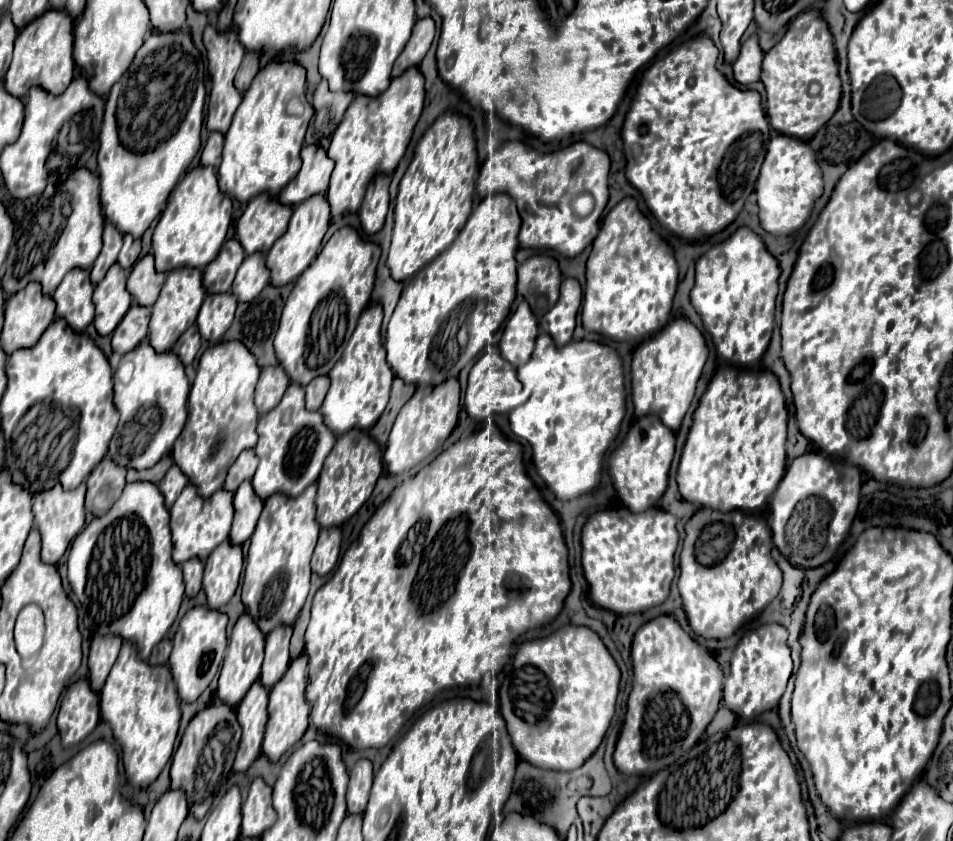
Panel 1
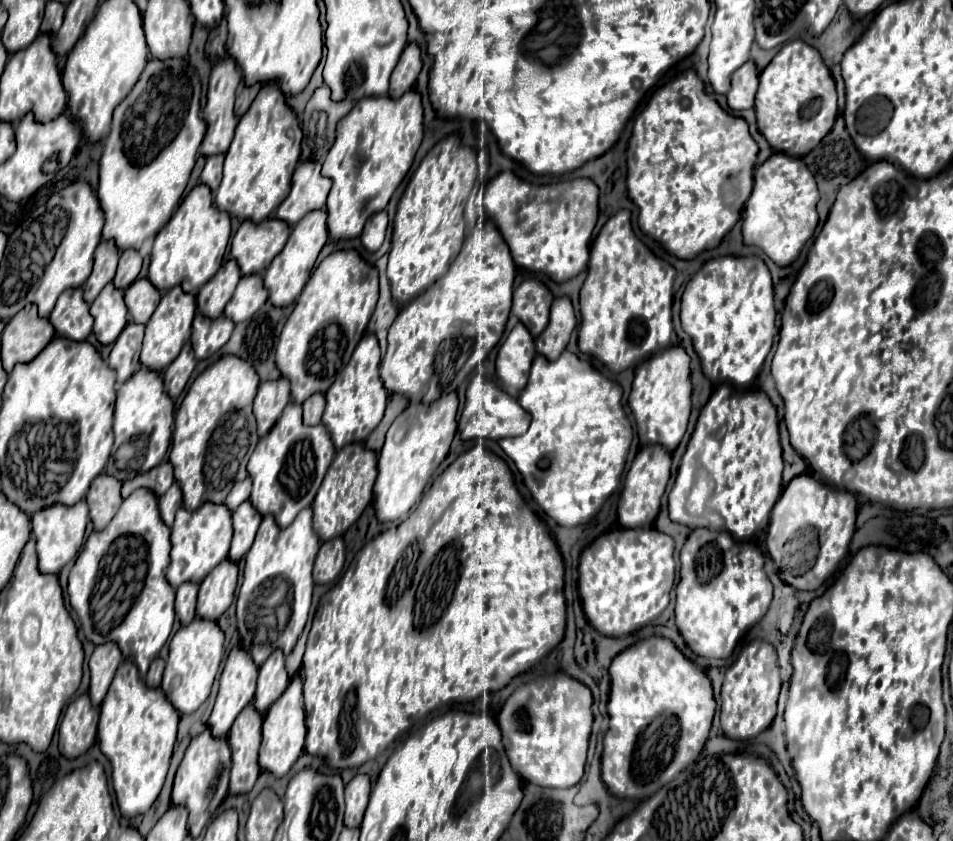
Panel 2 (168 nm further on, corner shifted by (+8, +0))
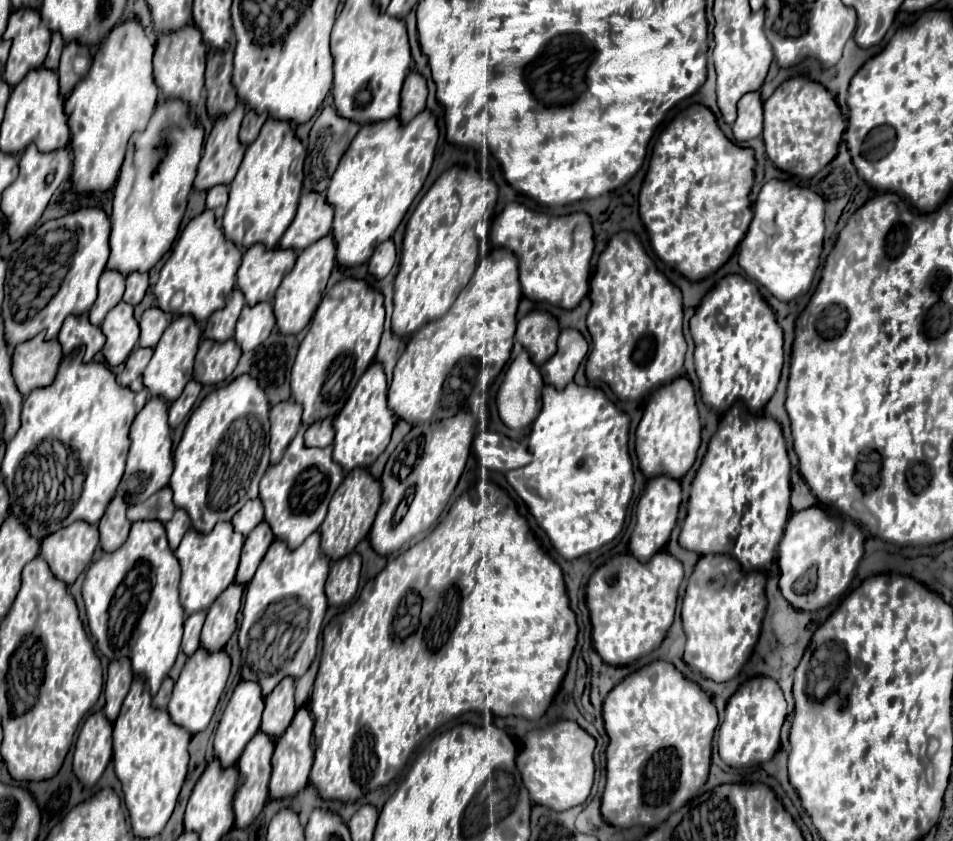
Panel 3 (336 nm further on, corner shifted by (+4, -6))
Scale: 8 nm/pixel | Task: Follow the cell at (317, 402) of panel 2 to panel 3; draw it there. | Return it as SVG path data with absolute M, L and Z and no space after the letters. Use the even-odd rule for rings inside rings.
M330 416L310 424L306 434L304 434L304 444L306 446L324 448L324 446L332 444L332 440L334 440L334 428L332 428L332 418Z

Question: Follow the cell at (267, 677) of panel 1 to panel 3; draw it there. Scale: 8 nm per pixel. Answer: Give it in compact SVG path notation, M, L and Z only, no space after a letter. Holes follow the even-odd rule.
M286 676L266 698L266 708L262 714L262 726L260 730L268 736L278 738L292 720L292 714L296 712L294 704L294 678Z

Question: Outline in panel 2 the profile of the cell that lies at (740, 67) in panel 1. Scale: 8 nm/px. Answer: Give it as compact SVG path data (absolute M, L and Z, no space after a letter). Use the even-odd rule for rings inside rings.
M748 60L742 68L732 74L732 86L728 92L728 108L730 112L738 114L742 110L754 108L754 98L758 90L758 72L756 64Z

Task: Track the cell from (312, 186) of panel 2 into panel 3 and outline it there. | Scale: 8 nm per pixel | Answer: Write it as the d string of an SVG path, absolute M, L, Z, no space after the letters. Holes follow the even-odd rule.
M304 192L298 202L296 216L280 240L280 248L304 250L332 230L332 204L318 192Z

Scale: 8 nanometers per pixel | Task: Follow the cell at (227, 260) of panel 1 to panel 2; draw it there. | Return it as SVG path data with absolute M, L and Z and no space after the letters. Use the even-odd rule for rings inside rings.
M228 260L220 272L196 294L196 306L198 312L208 318L220 318L224 312L224 306L232 298L236 284L240 282L242 274L234 260Z

